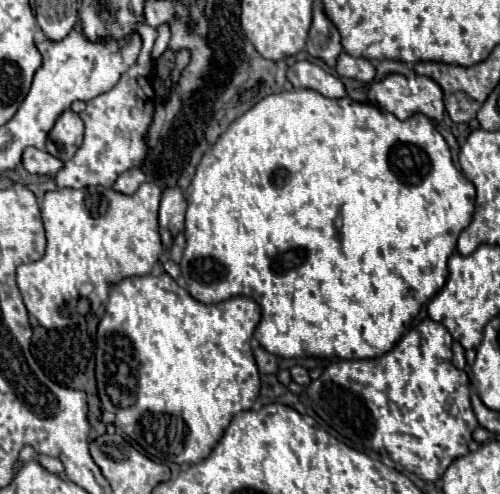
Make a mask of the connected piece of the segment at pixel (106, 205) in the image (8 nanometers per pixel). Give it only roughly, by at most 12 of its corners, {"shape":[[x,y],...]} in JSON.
{"shape":[[162,189],[46,193],[18,287],[46,329],[148,275]]}

